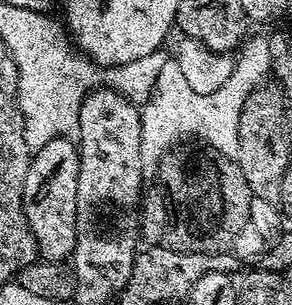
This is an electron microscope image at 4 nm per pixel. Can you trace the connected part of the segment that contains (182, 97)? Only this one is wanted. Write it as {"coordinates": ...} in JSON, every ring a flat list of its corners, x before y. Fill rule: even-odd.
{"coordinates":[[263,35,263,37,257,37,253,42,251,41,248,42,248,45,250,44,249,69,243,70,242,73,241,70,234,72,232,81,214,93,200,93,199,91,195,91,191,87,191,83,187,83,187,78,183,75,179,63,172,59,166,60,163,71,159,73,157,81,153,85,153,93,149,97,149,100,144,102,143,108,141,109,141,143,150,154,165,152,165,154,168,154,174,147,185,143,180,143,180,141,185,141,188,137,198,137,201,140,198,142,204,143,210,149,218,149,220,153,226,153,228,157,236,158,238,156,241,112,247,103,248,96,258,86,264,86,266,84,267,79,265,79,265,76,270,76,273,68,269,37]]}

